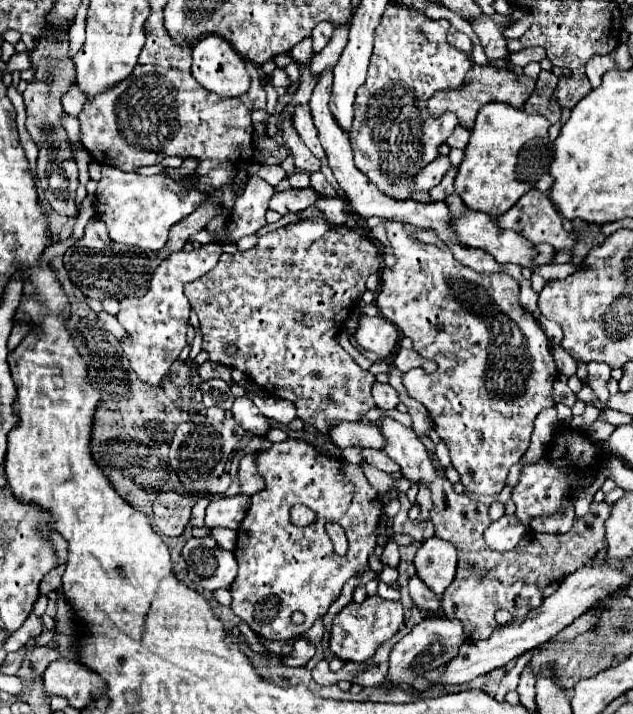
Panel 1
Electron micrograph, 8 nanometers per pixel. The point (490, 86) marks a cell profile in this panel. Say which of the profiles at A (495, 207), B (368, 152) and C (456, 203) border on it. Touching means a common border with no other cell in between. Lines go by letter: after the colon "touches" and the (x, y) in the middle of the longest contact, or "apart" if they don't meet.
A: touches (489, 103)
B: touches (446, 88)
C: apart

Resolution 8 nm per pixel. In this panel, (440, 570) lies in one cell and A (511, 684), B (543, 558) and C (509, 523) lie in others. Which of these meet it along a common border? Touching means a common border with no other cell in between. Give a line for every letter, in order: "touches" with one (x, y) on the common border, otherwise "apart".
A: apart
B: touches (457, 560)
C: apart

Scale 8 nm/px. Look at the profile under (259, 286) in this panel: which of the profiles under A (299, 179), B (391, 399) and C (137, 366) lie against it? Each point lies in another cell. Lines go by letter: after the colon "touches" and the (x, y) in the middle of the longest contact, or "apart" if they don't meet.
A: apart
B: touches (371, 393)
C: touches (198, 278)

